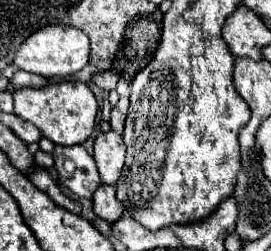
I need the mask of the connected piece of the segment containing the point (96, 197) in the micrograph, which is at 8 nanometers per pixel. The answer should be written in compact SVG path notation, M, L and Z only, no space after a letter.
M99 185L99 189L93 193L93 211L97 217L109 223L115 223L123 215L125 209L115 199L115 185Z

